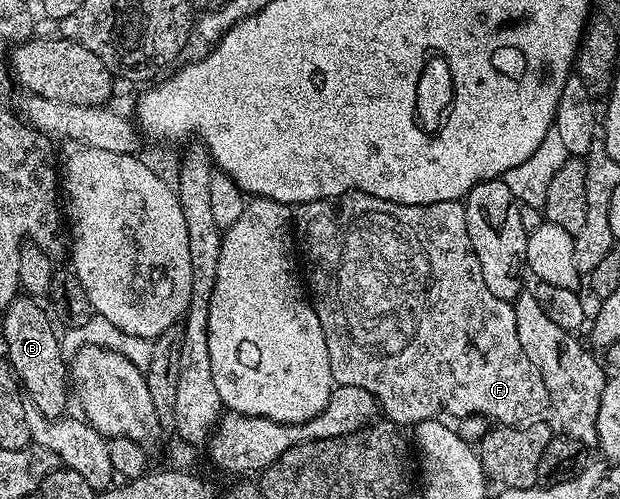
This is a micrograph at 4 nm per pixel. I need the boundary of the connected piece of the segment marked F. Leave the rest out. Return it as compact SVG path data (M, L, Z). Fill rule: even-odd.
M352 191L342 193L339 197L323 197L320 201L307 201L303 205L296 205L293 209L293 237L297 242L297 253L301 258L302 268L305 270L305 288L311 298L311 306L317 311L317 319L321 319L321 331L325 331L325 347L329 347L329 367L331 368L331 379L335 385L348 385L349 387L359 387L361 391L367 391L369 395L375 397L376 406L384 413L386 420L396 427L414 427L420 421L431 418L442 418L448 413L453 419L460 419L467 416L481 416L487 418L488 422L498 423L503 427L515 427L519 421L527 421L530 417L535 417L539 412L548 408L548 397L545 383L542 382L541 375L535 369L525 353L521 349L521 342L517 333L517 321L515 319L516 306L509 301L497 299L489 287L485 287L485 279L481 276L481 263L477 263L477 255L473 251L473 243L469 243L469 227L465 227L465 211L463 210L462 200L442 201L441 203L429 203L428 205L402 205L393 203L385 199L377 199L368 193Z

